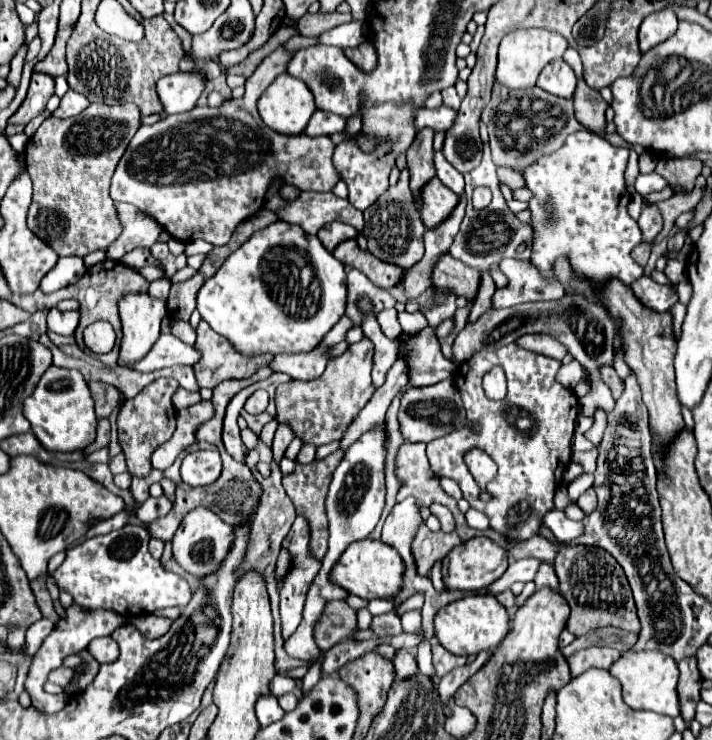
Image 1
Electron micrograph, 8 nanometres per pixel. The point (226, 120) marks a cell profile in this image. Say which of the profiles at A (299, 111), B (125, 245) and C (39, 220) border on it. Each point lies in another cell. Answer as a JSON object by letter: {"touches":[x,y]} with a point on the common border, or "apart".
{"A":{"touches":[263,120]},"B":{"touches":[141,210]},"C":{"touches":[124,152]}}

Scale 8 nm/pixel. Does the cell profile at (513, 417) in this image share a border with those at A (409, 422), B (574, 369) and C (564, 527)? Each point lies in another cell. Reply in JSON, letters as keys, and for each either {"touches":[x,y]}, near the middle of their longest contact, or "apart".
{"A":{"touches":[461,400]},"B":{"touches":[559,381]},"C":{"touches":[545,513]}}

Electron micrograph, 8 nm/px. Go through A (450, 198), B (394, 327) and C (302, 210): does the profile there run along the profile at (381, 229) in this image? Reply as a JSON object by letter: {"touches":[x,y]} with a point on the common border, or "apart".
{"A":{"touches":[419,213]},"B":"apart","C":{"touches":[363,220]}}

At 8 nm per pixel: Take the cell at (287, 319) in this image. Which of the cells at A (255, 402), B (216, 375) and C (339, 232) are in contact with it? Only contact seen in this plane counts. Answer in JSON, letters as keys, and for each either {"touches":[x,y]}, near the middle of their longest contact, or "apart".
{"A":"apart","B":{"touches":[231,343]},"C":{"touches":[323,244]}}

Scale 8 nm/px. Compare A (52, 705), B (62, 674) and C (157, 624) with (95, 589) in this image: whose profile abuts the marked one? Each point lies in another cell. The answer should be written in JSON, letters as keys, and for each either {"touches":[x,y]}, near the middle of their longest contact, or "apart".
{"A":{"touches":[99,608]},"B":"apart","C":{"touches":[140,614]}}

